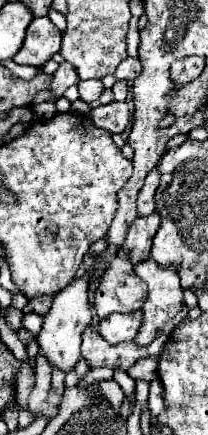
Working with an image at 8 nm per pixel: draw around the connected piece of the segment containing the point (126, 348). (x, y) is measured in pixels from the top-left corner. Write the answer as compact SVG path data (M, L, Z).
M88 328L82 336L82 356L86 358L90 370L106 366L106 368L112 368L112 370L120 368L120 370L126 372L140 358L160 356L166 342L168 342L168 336L162 334L148 346L138 346L136 342L122 342L122 344L112 346L104 338L100 338L98 332Z

